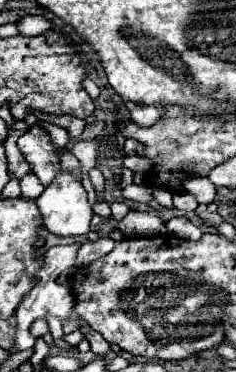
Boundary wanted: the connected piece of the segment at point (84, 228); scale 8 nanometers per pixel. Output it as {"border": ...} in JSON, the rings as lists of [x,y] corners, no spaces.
{"border":[[[61,170],[59,176],[37,198],[43,226],[57,236],[83,236],[89,232],[93,208],[87,202],[87,192],[81,182]]]}

